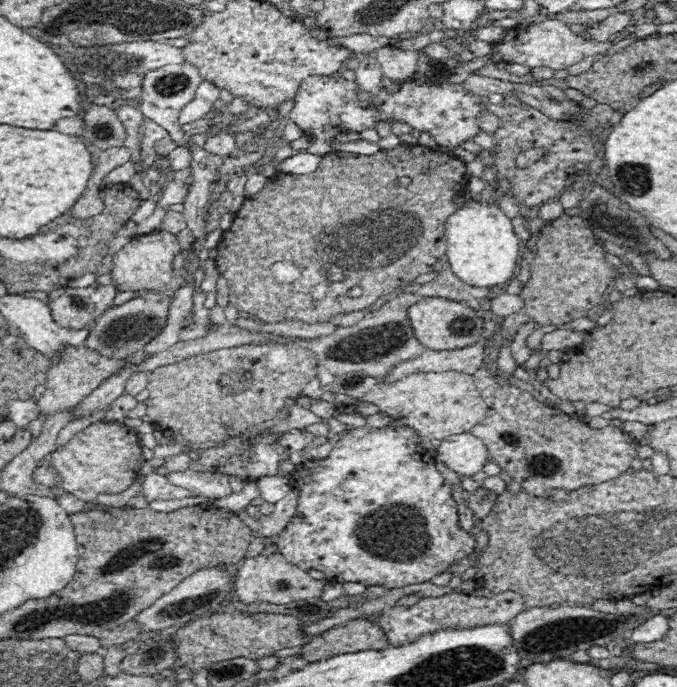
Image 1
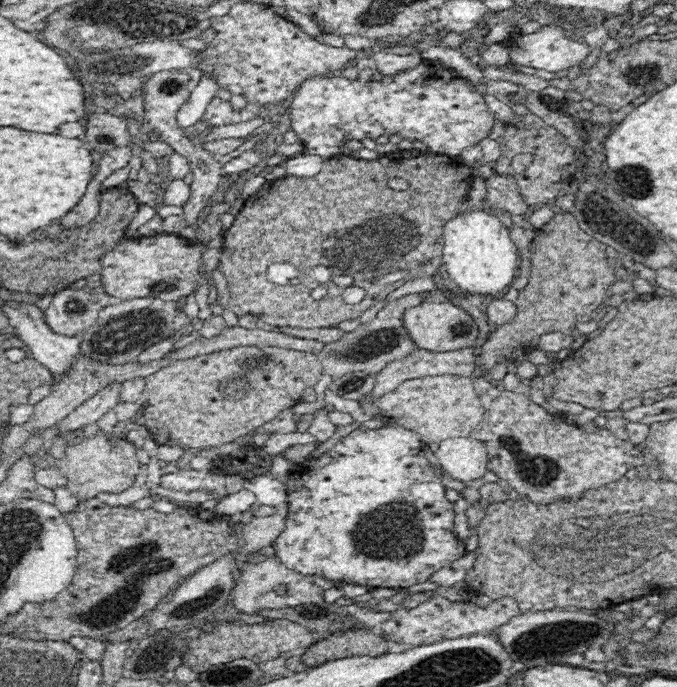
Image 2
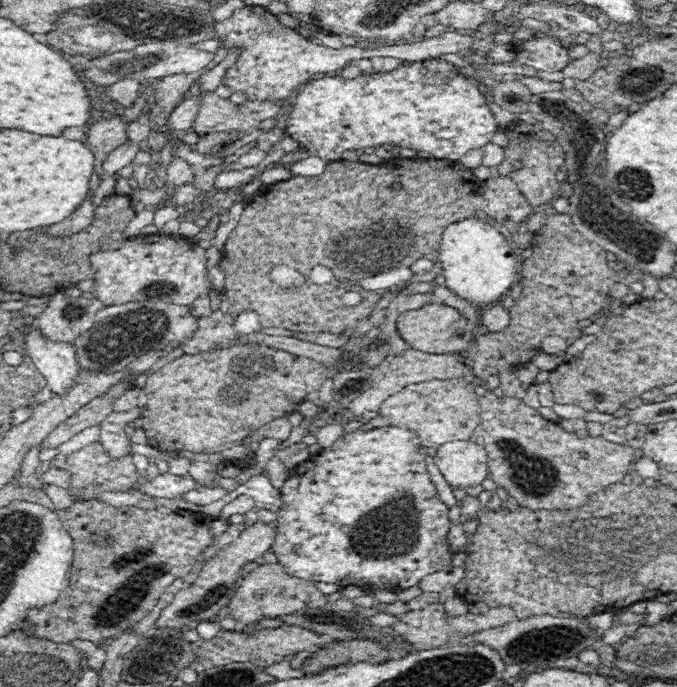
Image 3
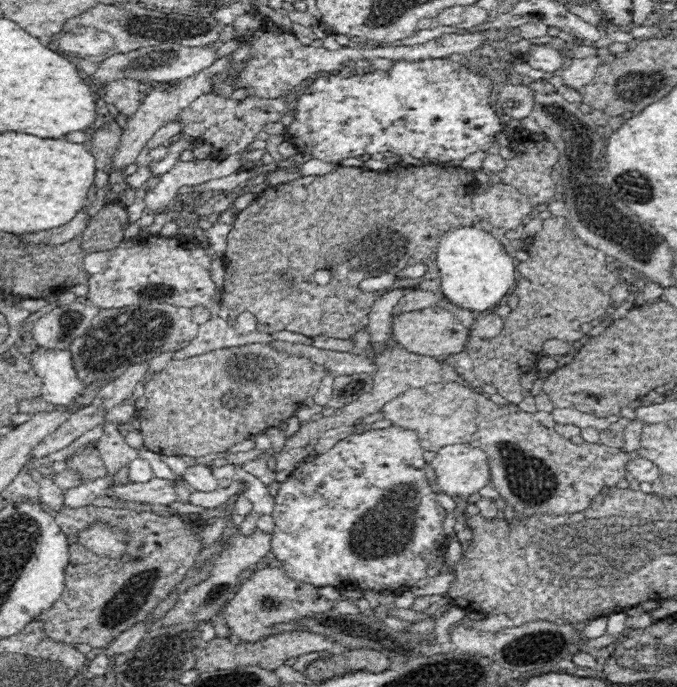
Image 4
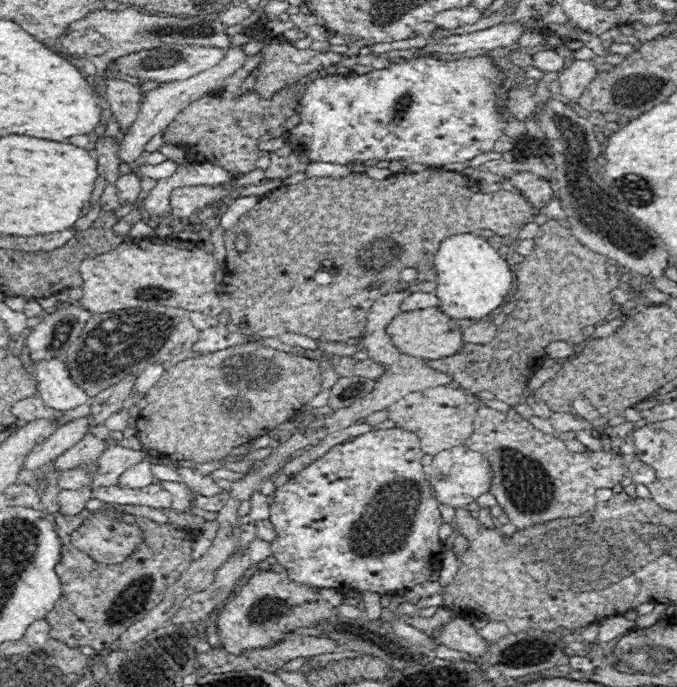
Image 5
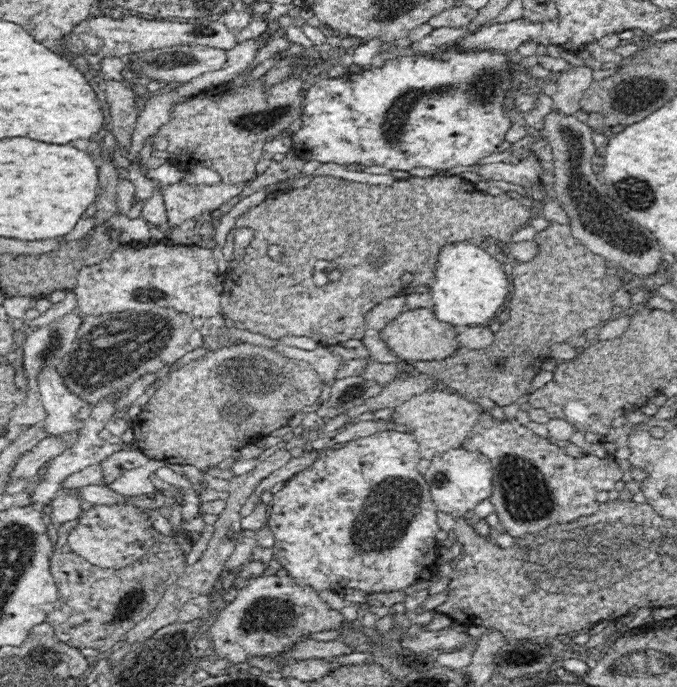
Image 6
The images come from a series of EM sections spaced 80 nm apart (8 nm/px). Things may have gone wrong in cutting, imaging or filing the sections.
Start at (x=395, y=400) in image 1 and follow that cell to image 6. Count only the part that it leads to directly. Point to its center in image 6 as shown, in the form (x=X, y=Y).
(x=441, y=421)

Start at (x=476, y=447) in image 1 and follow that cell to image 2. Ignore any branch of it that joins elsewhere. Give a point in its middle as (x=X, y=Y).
(x=464, y=458)

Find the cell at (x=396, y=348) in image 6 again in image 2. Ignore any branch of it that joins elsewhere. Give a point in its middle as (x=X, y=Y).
(x=435, y=326)

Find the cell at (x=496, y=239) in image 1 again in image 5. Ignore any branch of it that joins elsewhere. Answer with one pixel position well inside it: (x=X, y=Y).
(x=472, y=280)

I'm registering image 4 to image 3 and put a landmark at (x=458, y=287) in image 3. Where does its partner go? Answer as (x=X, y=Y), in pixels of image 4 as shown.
(x=458, y=287)

